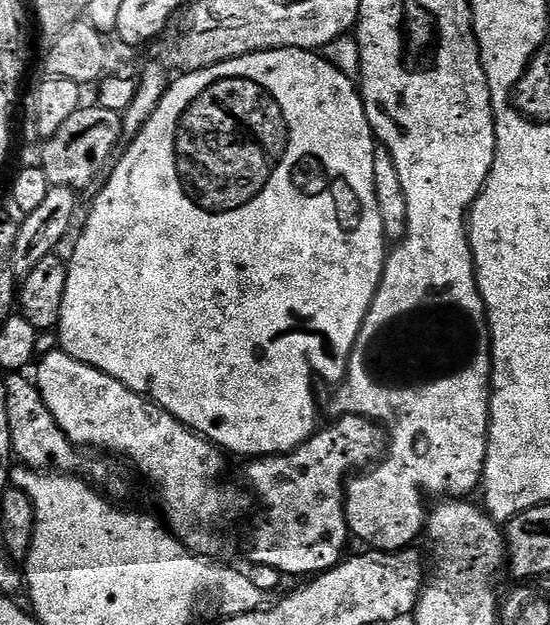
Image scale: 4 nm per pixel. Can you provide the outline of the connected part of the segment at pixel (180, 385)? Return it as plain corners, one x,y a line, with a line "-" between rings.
281,48
280,50
262,50
256,54
246,54
233,60
225,60
221,64
213,64
204,70
192,70
178,75
179,79
172,81
167,87
165,96
157,104
157,112
149,116
145,128
130,139
127,151
124,149
118,155
113,169
110,171
111,179
102,183
103,191
95,198
91,211
87,214
87,223
75,242
75,251
67,262
67,283
65,284
65,301
61,303
61,320
57,327
59,334
58,345
63,353
73,356
81,364
89,364
101,372
116,378
121,384
125,384
133,392
144,394
151,401
156,402
161,408
165,408
181,424
185,424
191,430
196,430
202,438
208,438
213,445
228,455
240,454
243,460
256,458
270,458
272,454
288,454
296,450
301,443
309,440
317,429
315,421
319,418
319,410
315,407
315,374
324,378
327,382
342,383
347,376
347,366
350,364
351,353
357,344
357,336
365,324
365,316
373,304
376,292
383,279
383,266
387,263
389,243
383,235
381,224
381,208
377,208
377,192
373,184
373,160
377,139
371,131
371,125
367,119
367,113
363,107
363,95
360,87
345,72
338,70
331,61
322,53
314,50
302,50
301,48

